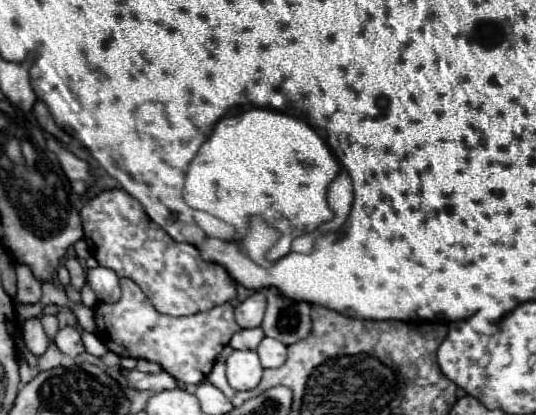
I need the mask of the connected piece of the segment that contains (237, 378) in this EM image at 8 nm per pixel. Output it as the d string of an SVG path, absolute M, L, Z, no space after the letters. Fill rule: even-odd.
M233 350L233 354L225 360L227 366L227 382L235 390L251 390L259 384L263 366L259 362L257 352L253 350Z

